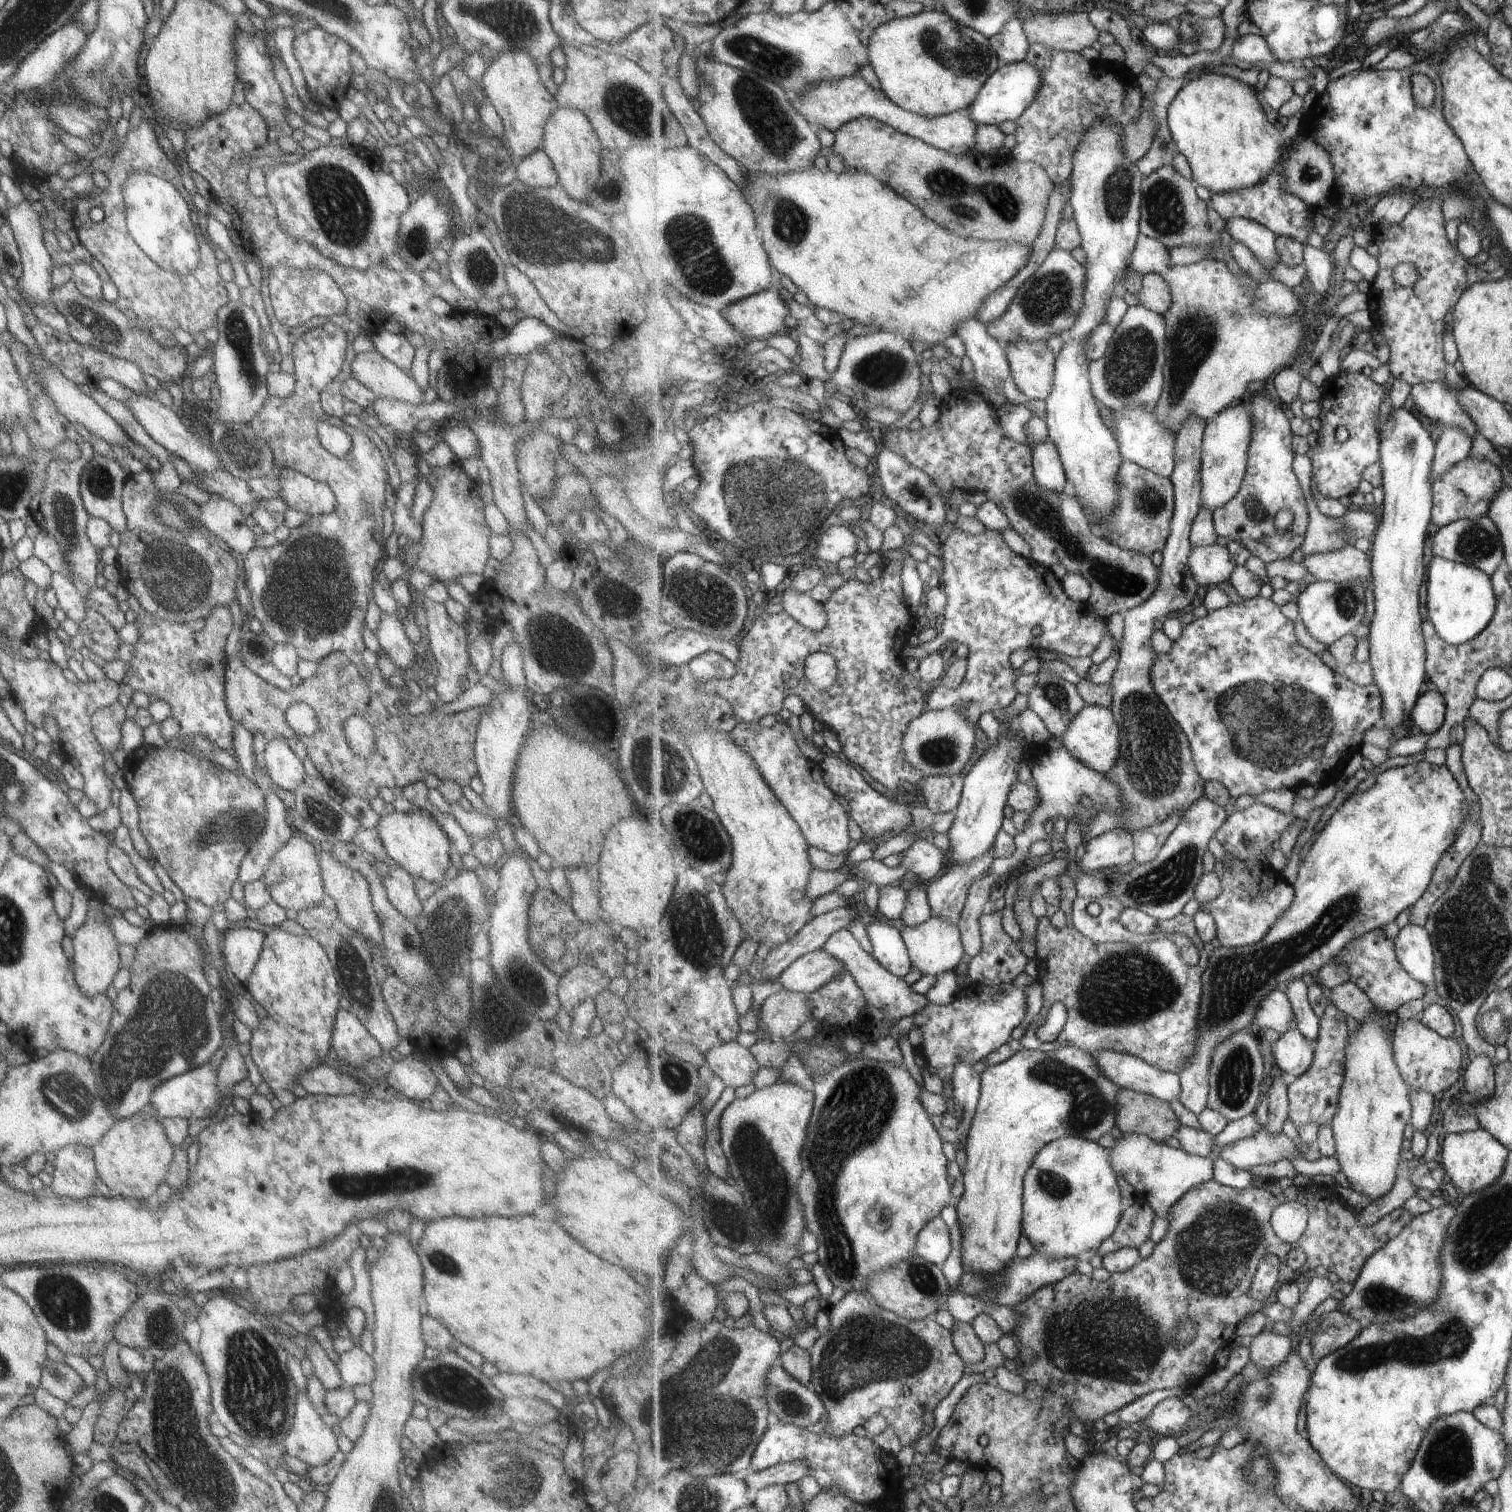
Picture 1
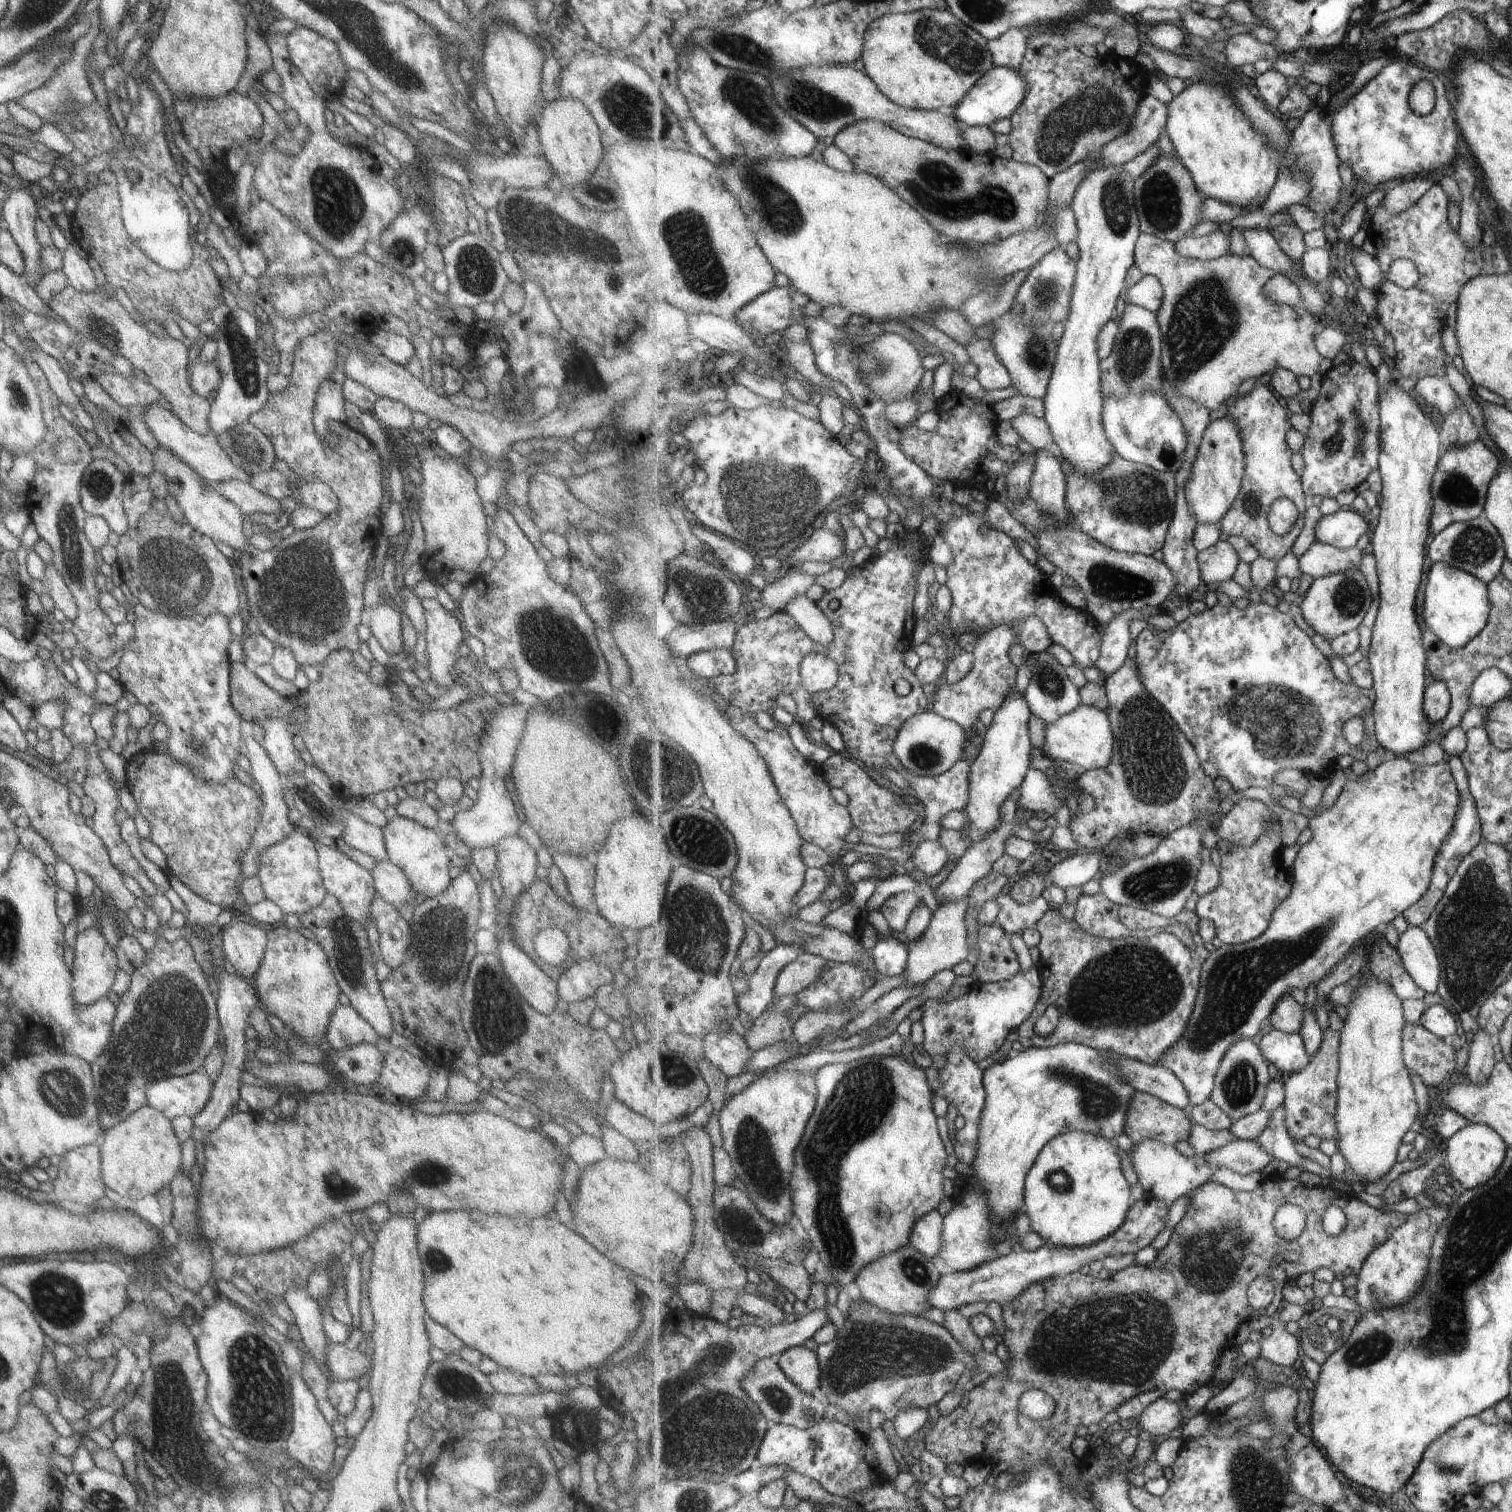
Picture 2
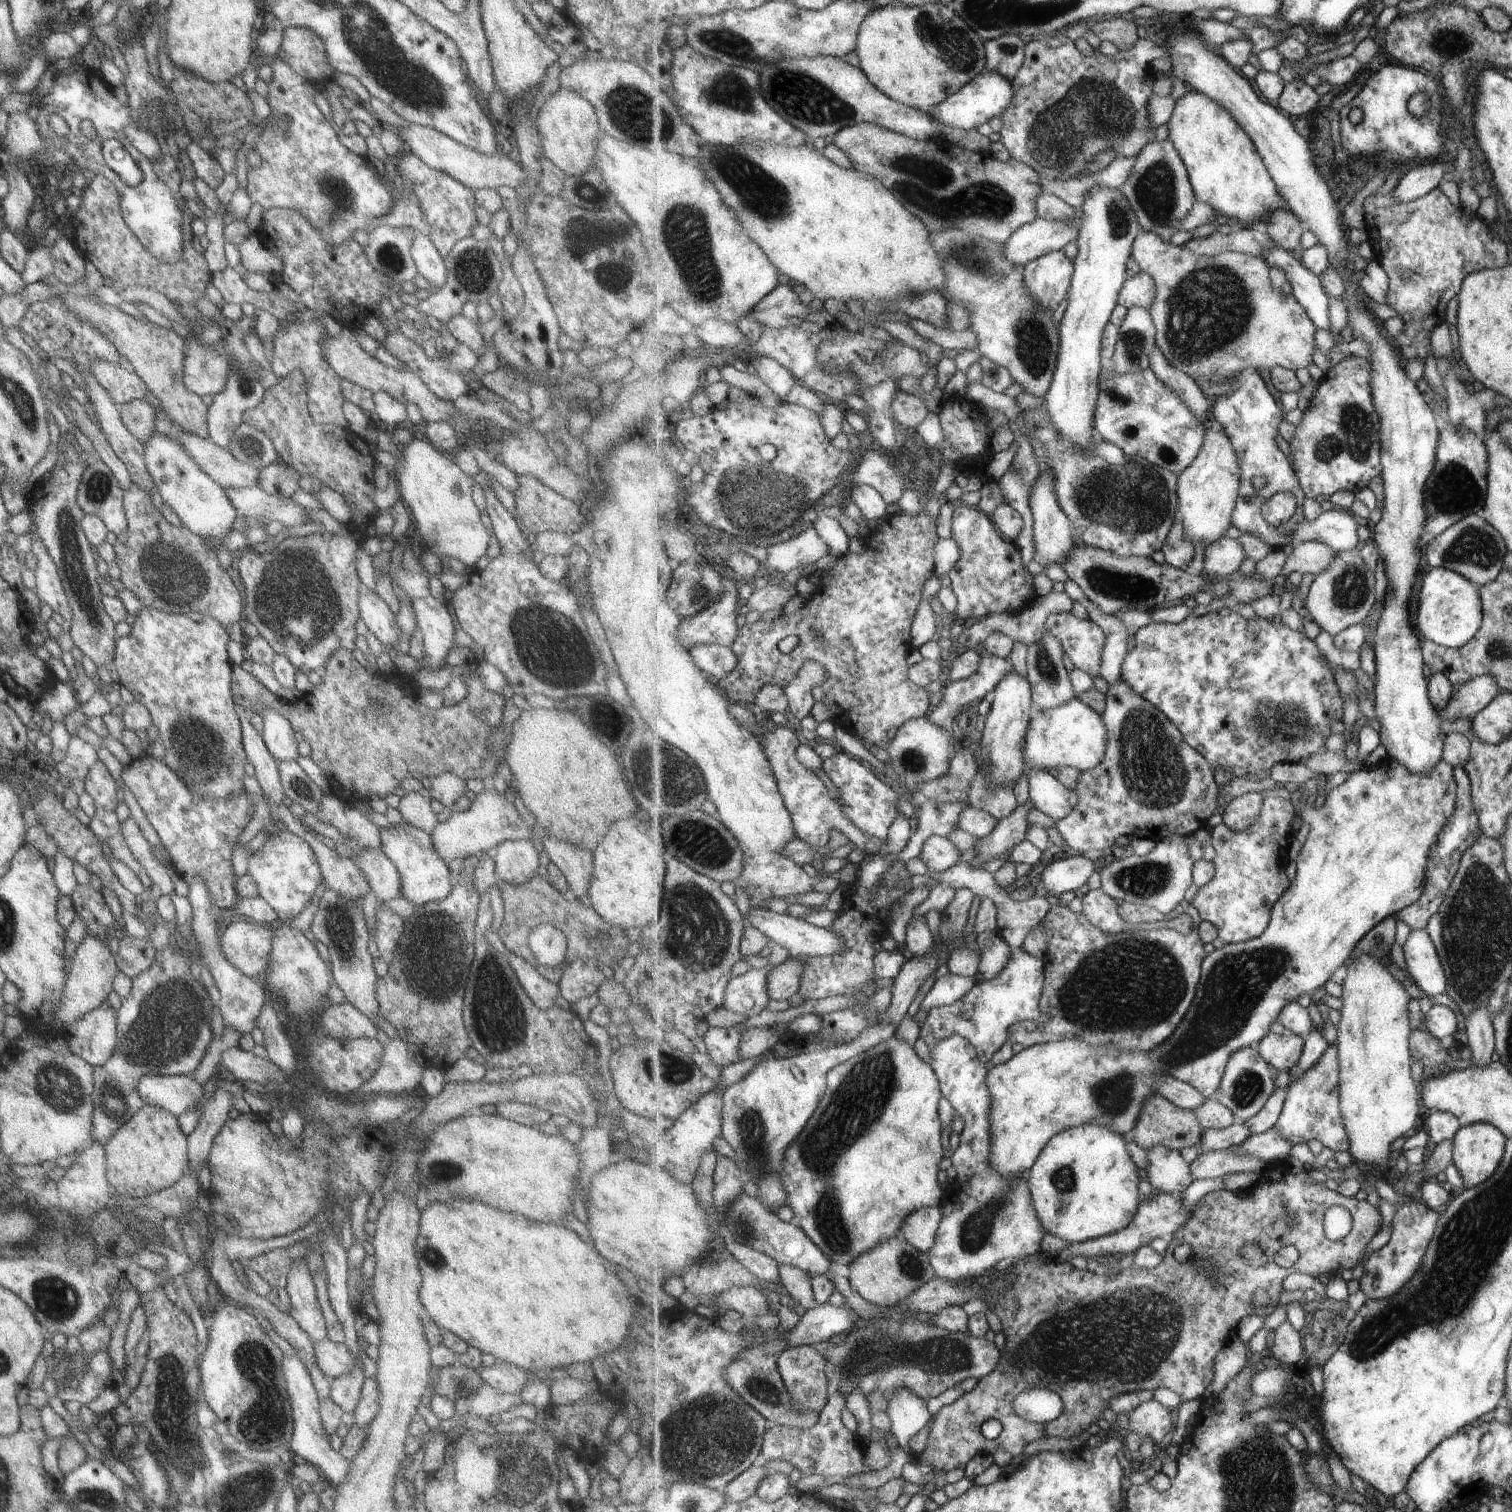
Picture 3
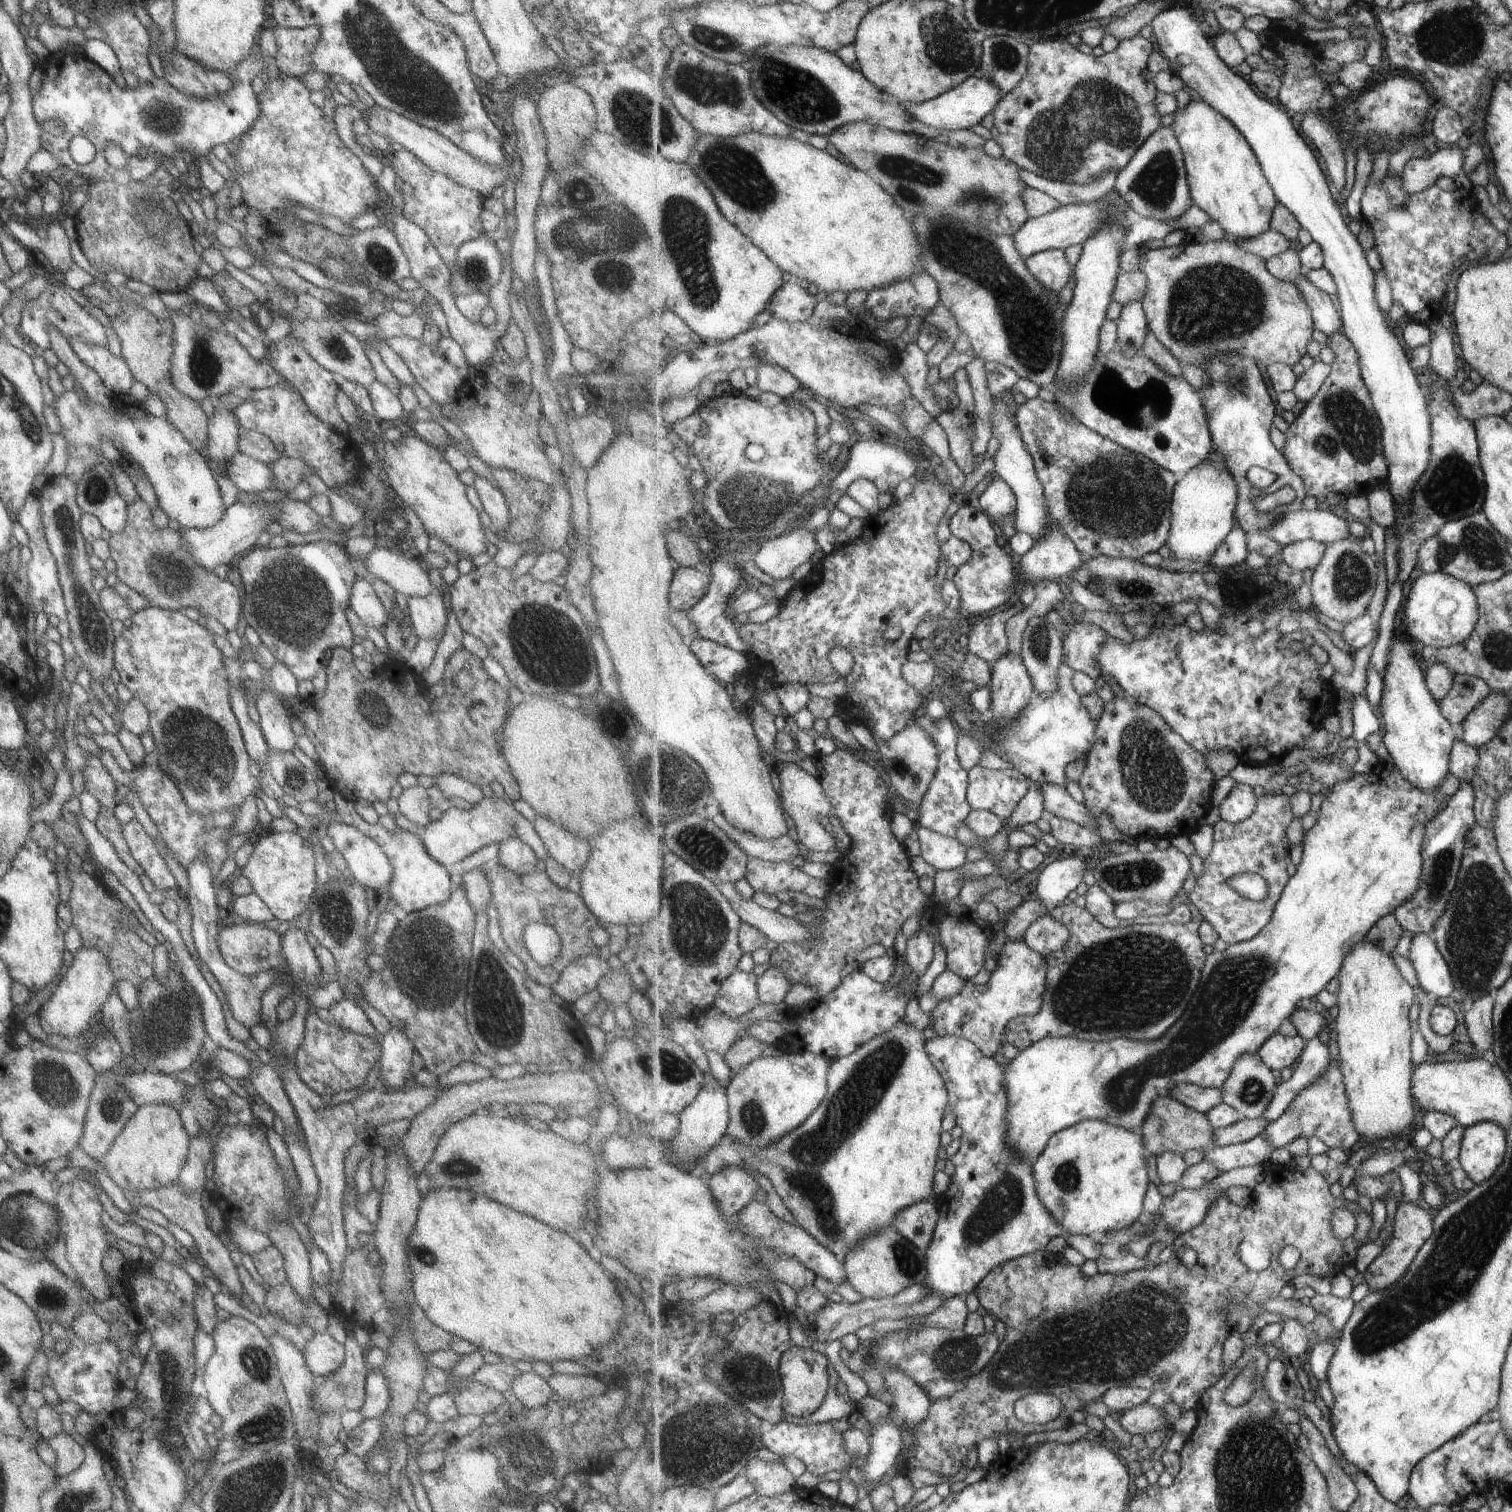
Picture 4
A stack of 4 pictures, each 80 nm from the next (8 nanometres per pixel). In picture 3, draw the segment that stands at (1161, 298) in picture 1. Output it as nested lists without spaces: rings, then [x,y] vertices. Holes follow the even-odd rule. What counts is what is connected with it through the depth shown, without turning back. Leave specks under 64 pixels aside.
[[[1139,272],[1125,281],[1118,303],[1127,309],[1144,307],[1150,310],[1156,299],[1156,290],[1155,279],[1150,274]]]

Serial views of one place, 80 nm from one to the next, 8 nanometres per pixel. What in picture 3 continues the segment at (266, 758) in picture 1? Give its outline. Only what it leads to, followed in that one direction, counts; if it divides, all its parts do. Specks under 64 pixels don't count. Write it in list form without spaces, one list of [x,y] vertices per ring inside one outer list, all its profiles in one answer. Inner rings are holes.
[[[269,709],[262,710],[259,715],[262,718],[260,735],[267,752],[275,761],[295,761],[298,756],[297,743],[287,720]]]

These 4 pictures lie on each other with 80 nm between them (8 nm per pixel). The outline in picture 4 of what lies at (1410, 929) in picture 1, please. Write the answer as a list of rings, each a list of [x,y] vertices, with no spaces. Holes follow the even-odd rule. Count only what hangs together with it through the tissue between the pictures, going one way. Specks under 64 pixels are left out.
[[[1421,933],[1412,937],[1408,958],[1423,991],[1431,996],[1452,996],[1454,980],[1451,969],[1431,934]]]

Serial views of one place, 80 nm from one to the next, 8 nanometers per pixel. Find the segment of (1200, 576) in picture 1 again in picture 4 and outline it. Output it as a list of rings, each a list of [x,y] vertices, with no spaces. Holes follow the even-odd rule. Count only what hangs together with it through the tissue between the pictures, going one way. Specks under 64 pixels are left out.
[[[1236,526],[1222,545],[1217,548],[1217,552],[1213,554],[1210,568],[1227,570],[1245,563],[1250,553],[1247,537],[1248,533],[1243,528]]]

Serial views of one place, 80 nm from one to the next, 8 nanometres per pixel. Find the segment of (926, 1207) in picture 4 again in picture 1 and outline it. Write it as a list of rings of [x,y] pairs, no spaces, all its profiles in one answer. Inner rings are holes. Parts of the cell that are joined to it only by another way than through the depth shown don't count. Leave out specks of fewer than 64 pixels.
[[[935,1217],[919,1233],[916,1254],[933,1264],[942,1266],[949,1258],[951,1248],[953,1242],[951,1242],[949,1226],[945,1224],[943,1218]]]

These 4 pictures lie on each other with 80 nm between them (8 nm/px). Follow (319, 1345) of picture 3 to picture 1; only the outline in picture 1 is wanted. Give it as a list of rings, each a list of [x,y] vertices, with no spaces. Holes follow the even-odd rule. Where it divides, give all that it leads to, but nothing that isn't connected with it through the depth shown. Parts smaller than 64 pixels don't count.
[[[357,1344],[339,1355],[335,1366],[343,1386],[348,1388],[353,1385],[369,1385],[374,1377],[372,1358],[365,1354]]]

